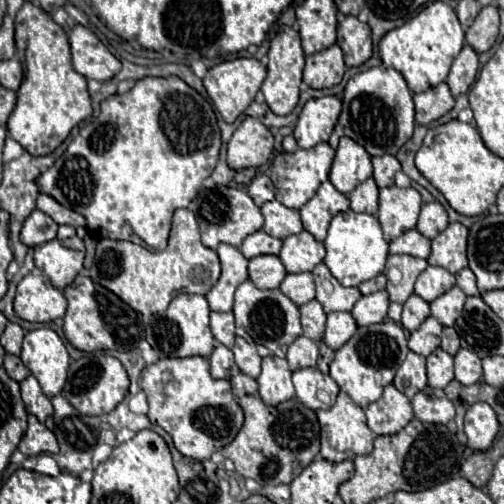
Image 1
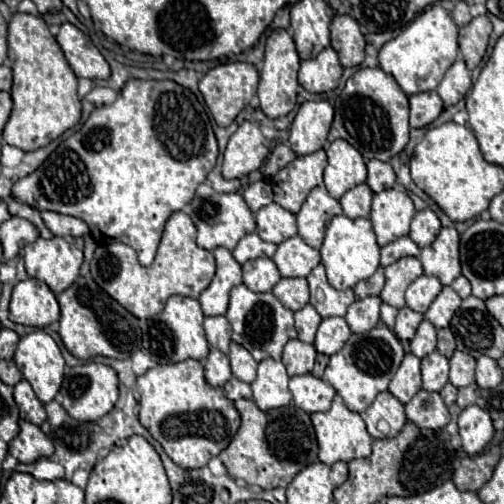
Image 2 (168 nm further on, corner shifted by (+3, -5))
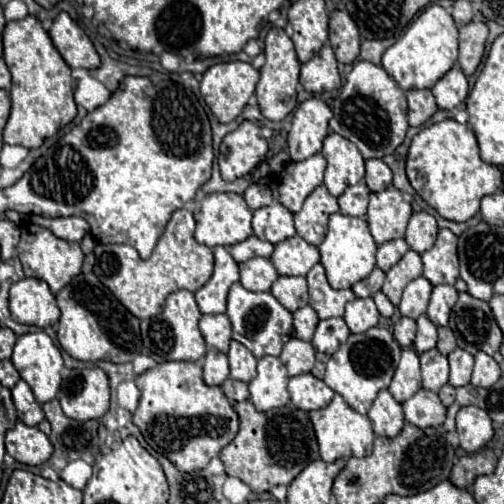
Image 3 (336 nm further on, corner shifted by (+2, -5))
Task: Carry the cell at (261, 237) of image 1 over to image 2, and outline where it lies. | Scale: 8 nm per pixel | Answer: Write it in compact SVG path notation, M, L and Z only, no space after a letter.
M249 233L245 235L239 245L233 249L233 257L243 265L249 259L257 259L257 257L273 257L277 251L275 243L267 243L263 241L257 233Z

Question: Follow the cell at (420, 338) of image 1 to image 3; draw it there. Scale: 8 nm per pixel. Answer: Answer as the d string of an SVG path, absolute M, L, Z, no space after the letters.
M420 315L420 317L416 319L416 325L418 325L416 339L414 339L416 351L418 351L418 353L424 353L424 351L428 351L428 349L434 349L434 347L436 347L436 341L438 341L434 323L432 323L426 315Z

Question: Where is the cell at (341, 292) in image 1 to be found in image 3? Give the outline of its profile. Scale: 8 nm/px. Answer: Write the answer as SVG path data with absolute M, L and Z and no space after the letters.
M318 263L308 273L308 293L310 293L310 305L318 313L318 319L330 319L330 317L342 317L344 305L354 299L352 289L332 289L326 281L324 267Z

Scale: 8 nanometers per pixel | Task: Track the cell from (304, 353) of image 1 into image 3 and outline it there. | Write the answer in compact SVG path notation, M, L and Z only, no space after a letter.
M292 337L284 345L280 359L286 365L288 375L294 377L294 375L302 375L302 373L310 373L312 371L314 361L316 361L314 355L316 355L316 349L312 347L312 343L302 341L298 337Z

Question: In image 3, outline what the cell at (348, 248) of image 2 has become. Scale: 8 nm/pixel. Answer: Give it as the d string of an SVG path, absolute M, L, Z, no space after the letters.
M334 213L328 217L328 233L326 239L318 245L320 263L326 269L328 283L334 289L346 289L354 283L366 279L370 271L376 267L376 243L370 235L368 223L362 217L346 217L342 213Z

